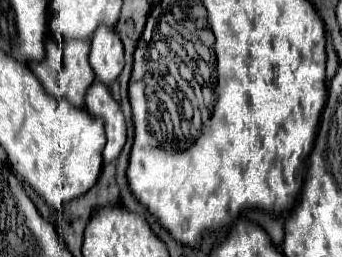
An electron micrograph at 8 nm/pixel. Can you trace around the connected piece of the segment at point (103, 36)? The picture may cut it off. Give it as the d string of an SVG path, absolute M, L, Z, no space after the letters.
M102 24L94 32L90 44L92 44L90 64L94 68L96 80L112 84L124 66L124 50L120 36L116 34L116 30Z

